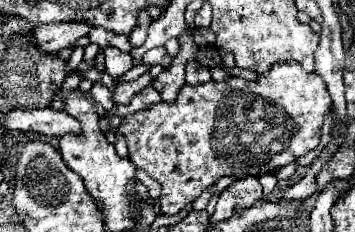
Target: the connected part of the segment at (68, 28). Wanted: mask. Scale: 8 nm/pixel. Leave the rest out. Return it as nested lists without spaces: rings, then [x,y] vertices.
[[[48,22],[36,26],[34,38],[36,46],[44,52],[58,52],[66,46],[72,46],[78,38],[88,36],[90,24],[86,22]]]

